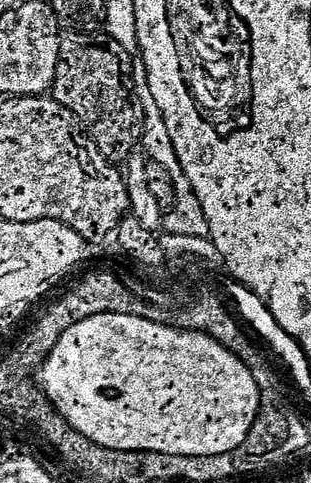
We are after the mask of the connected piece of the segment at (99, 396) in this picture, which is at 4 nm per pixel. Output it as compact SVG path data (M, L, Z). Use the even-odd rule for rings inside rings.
M103 314L90 316L90 320L82 320L74 324L74 328L66 328L62 332L62 340L54 344L54 352L48 354L43 366L38 371L38 386L43 397L54 404L60 417L74 427L86 440L94 440L94 444L102 444L102 448L115 450L145 450L146 452L162 452L174 456L202 456L205 460L219 460L224 454L233 454L250 436L250 428L260 411L260 389L254 384L254 376L234 352L230 352L218 340L209 334L196 330L176 330L174 327L155 323L153 320L140 319L138 316L118 316L117 314Z

